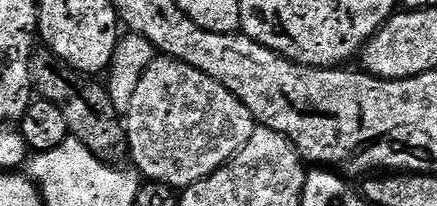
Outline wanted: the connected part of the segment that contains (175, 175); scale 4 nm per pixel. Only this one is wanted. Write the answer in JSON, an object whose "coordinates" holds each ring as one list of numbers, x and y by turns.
{"coordinates":[[162,54,154,57,150,66,143,71,123,121,128,155,136,171,152,183,174,188,184,188,211,176,244,148,257,127,249,108,216,79,181,60]]}

